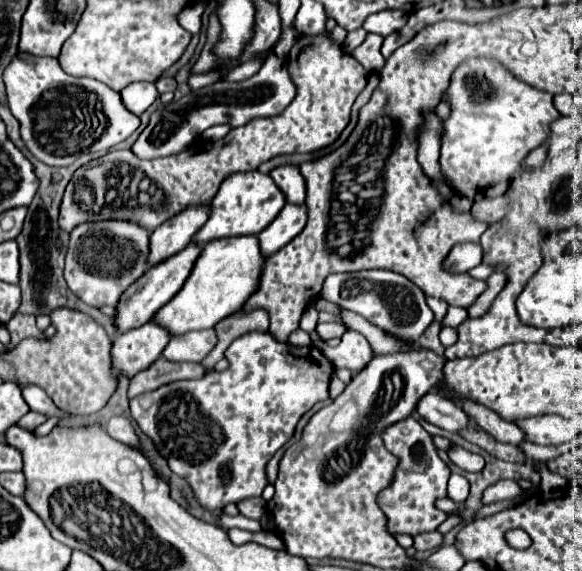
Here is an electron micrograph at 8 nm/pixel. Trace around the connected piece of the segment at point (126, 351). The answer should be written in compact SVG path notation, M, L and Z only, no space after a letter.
M153 322L143 324L141 328L119 334L113 340L111 348L111 364L113 374L133 378L137 372L149 368L163 352L169 342L169 332L159 328Z

